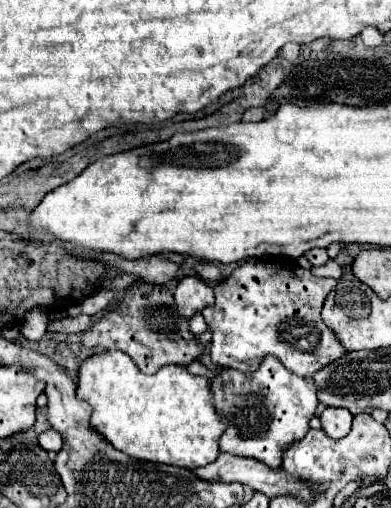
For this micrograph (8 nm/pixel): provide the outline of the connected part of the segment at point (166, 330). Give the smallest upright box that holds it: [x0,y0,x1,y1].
[82,285,202,375]

